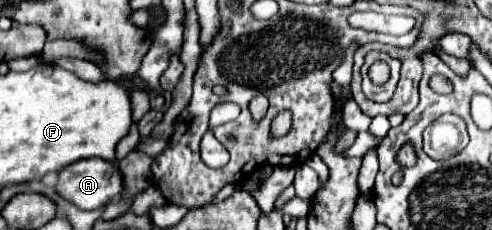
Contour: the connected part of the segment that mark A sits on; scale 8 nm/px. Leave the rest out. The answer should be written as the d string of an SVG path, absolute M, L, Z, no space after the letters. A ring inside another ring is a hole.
M86 158L84 162L74 162L58 172L58 194L82 210L96 210L116 200L122 192L122 172L116 162L104 162L102 158Z

